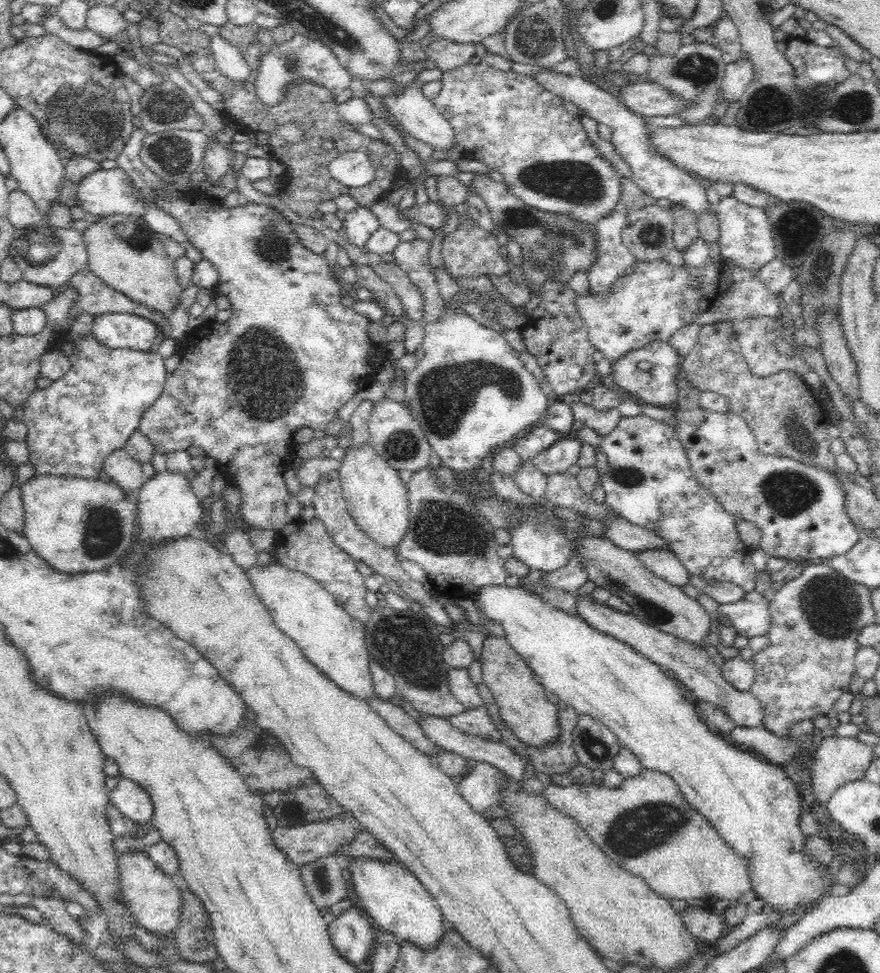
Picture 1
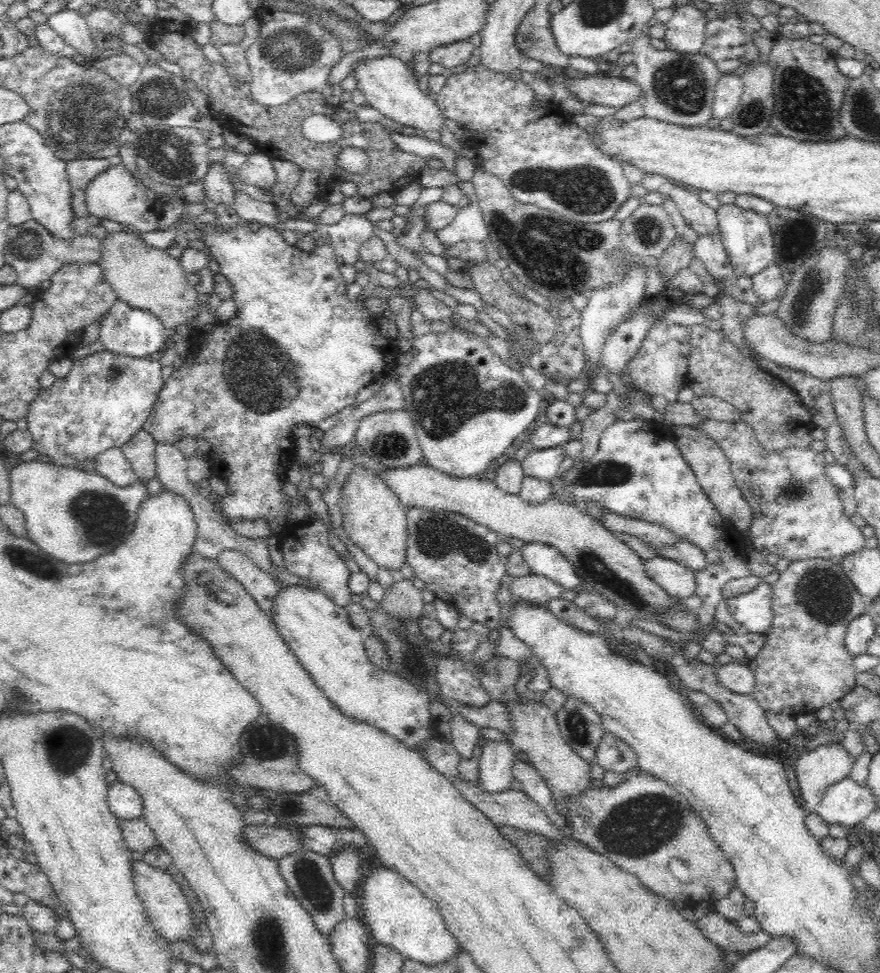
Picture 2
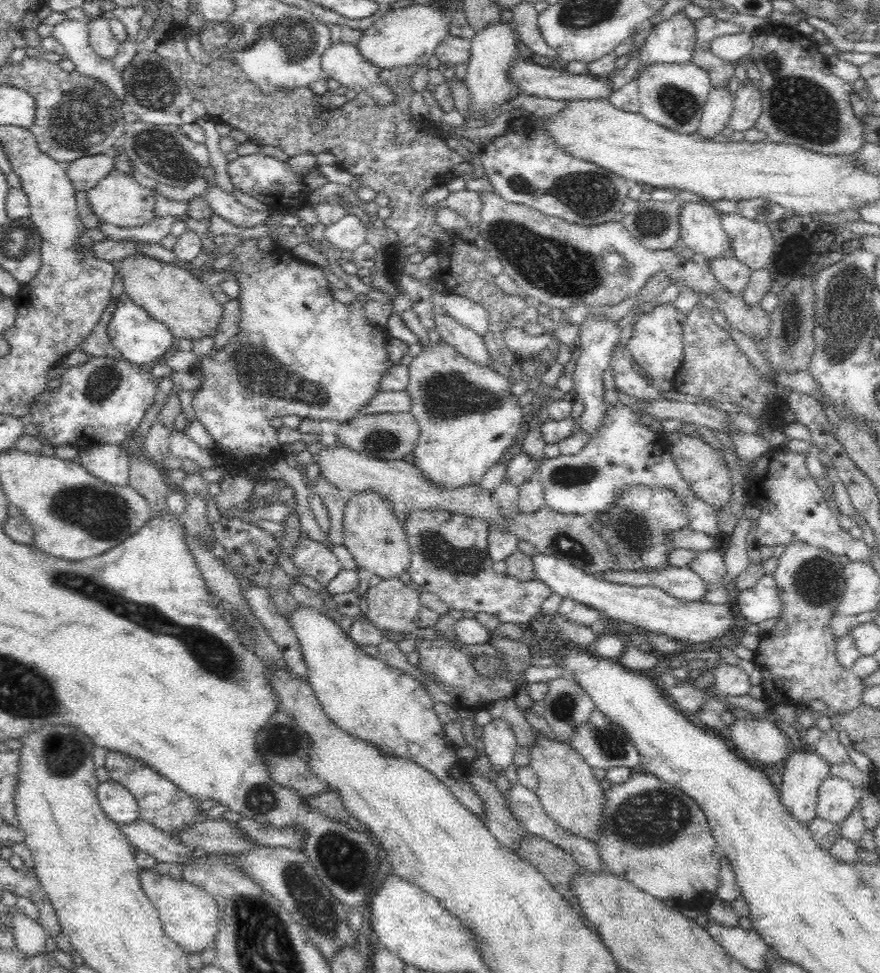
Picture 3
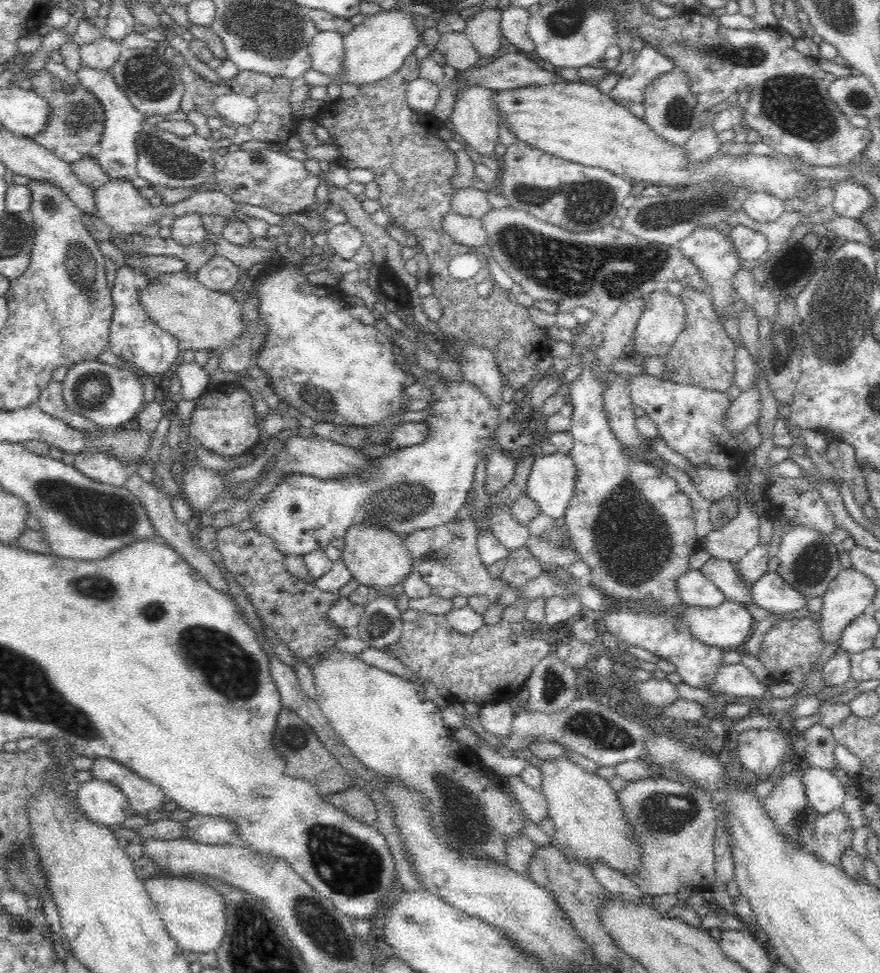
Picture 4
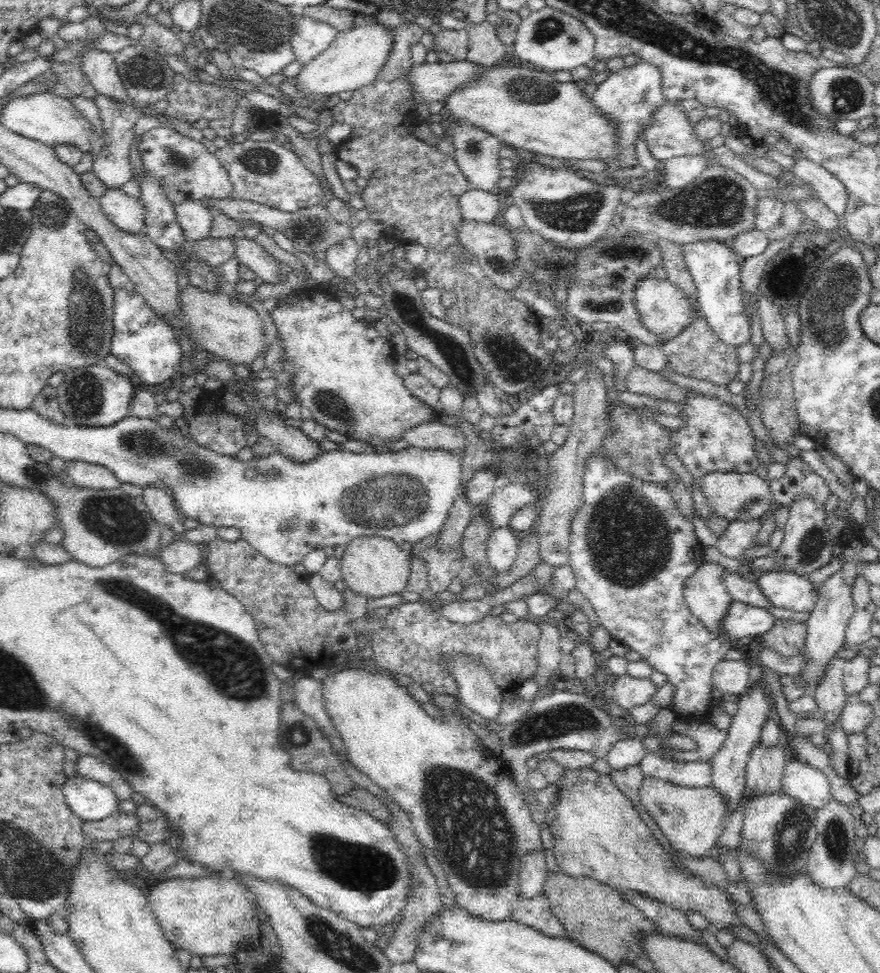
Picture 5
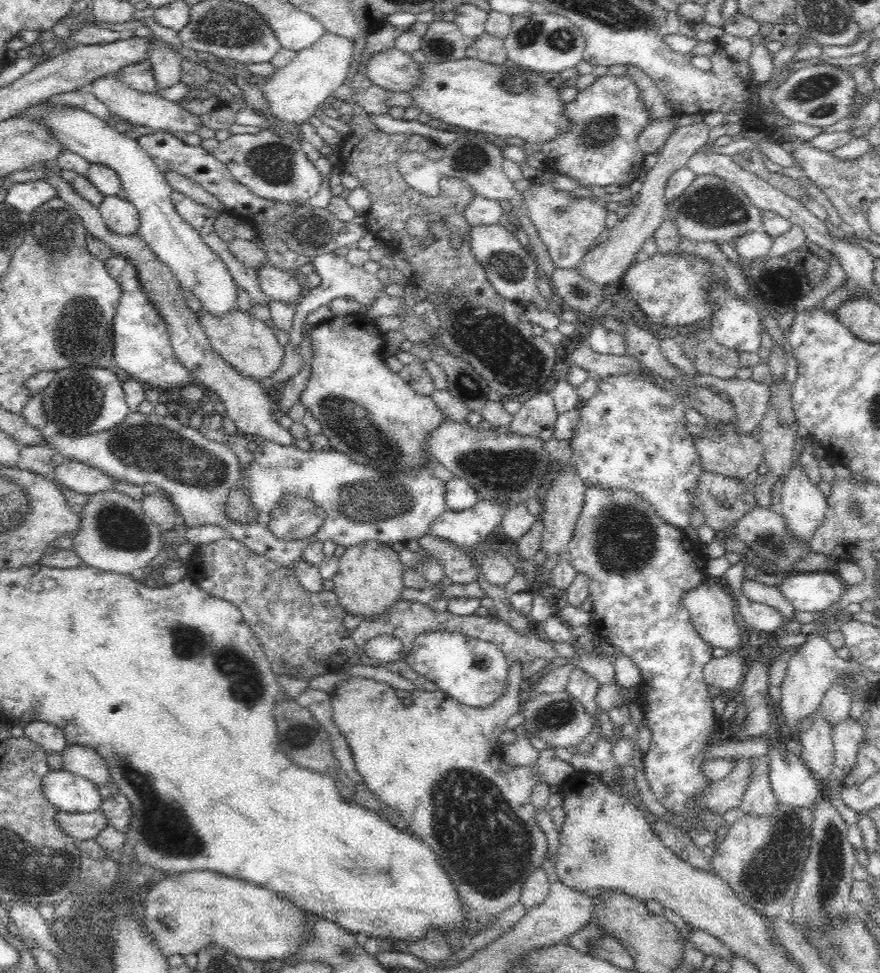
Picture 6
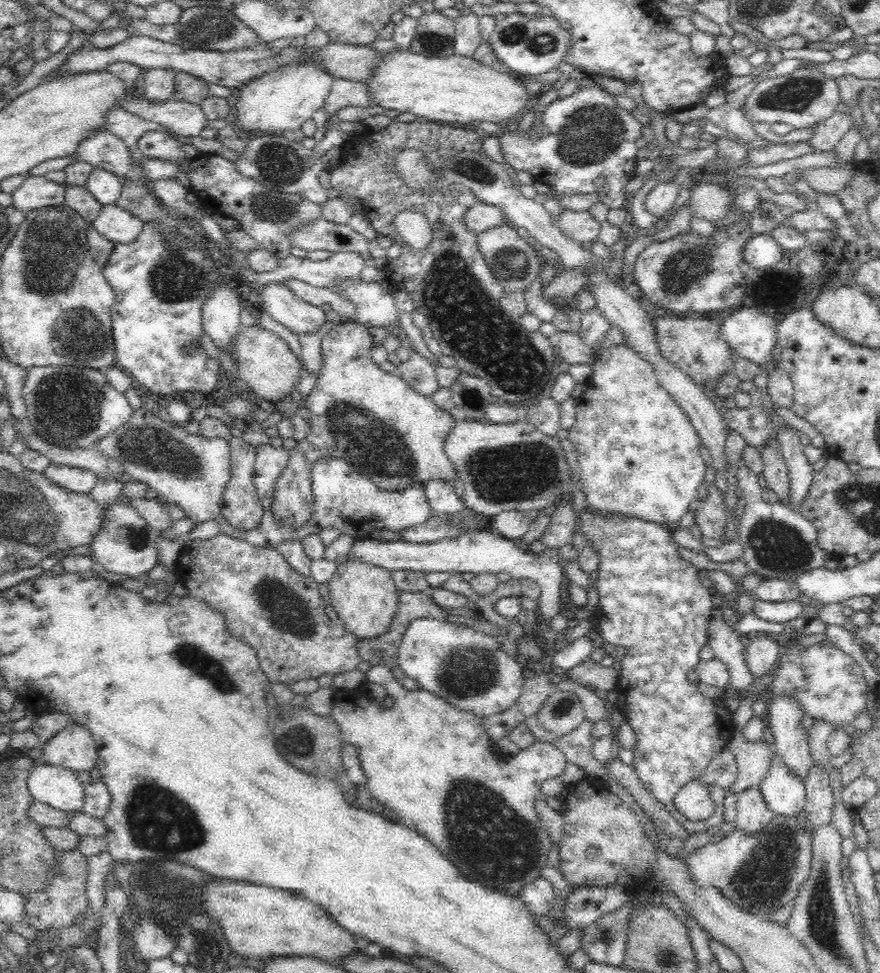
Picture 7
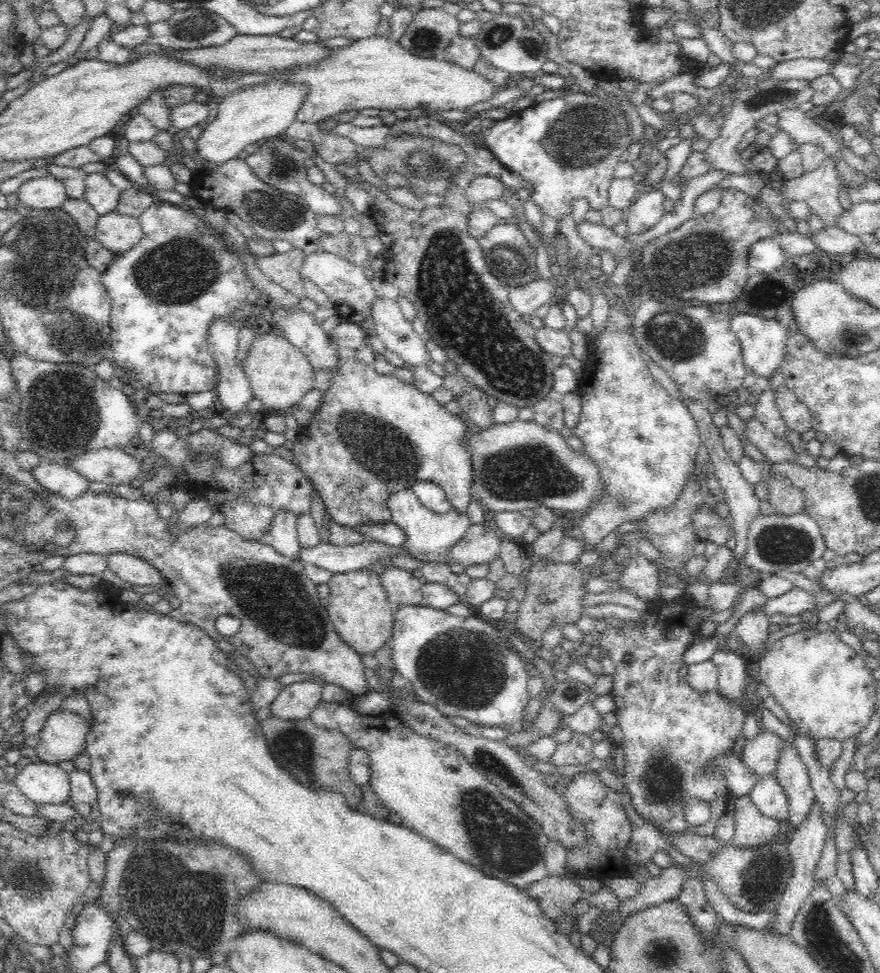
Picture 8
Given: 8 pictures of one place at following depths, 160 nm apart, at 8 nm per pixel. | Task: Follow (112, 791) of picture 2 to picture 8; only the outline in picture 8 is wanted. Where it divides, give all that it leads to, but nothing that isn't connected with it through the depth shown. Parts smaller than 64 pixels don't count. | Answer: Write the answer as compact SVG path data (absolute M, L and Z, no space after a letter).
M28 764L17 774L14 785L39 805L66 805L71 798L69 774L55 764Z

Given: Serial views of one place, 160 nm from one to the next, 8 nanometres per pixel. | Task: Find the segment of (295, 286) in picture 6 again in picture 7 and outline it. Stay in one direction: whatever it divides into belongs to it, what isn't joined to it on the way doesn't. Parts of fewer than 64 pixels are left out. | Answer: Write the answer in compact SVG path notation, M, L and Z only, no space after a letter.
M272 282L259 288L262 310L296 333L314 332L324 326L326 314L298 298L283 282Z

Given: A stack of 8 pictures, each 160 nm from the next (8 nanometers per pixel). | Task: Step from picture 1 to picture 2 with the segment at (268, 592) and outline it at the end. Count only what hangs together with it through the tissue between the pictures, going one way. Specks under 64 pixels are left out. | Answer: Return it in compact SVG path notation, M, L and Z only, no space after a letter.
M307 586L279 587L270 615L280 637L324 690L328 701L342 713L375 724L418 751L420 742L438 736L426 692L400 679L392 670L375 669L365 652L366 632L356 628L348 611L338 607L326 594Z

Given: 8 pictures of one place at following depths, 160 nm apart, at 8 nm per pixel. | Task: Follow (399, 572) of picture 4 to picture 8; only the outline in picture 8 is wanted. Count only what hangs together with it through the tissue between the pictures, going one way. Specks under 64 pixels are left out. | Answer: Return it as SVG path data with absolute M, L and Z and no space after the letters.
M370 569L344 572L334 575L328 583L327 613L330 621L345 644L361 655L373 655L378 648L387 644L394 632L395 608L388 599L380 575Z

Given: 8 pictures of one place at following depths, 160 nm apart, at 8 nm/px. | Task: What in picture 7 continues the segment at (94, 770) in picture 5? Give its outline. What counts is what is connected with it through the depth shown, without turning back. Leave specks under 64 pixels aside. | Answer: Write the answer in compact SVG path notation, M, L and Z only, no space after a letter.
M69 725L45 742L42 757L46 765L56 765L78 772L90 772L97 767L98 751L96 743L84 726Z

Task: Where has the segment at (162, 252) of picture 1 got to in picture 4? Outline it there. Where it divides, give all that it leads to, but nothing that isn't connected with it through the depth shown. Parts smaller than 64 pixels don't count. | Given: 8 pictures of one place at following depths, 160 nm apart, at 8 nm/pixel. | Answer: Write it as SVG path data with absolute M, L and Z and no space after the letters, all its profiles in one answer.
M146 273L147 284L138 290L140 305L148 318L166 332L172 333L179 342L180 352L186 350L223 350L238 338L244 330L242 304L234 301L228 293L210 290L198 279L195 273Z

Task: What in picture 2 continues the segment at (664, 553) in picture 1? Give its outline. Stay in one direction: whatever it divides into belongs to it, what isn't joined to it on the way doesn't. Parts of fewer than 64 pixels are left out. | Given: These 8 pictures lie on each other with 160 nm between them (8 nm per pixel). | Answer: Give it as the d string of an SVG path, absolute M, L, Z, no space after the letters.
M656 555L645 562L644 569L652 581L656 581L676 599L686 600L695 594L697 587L695 586L694 572L682 564Z

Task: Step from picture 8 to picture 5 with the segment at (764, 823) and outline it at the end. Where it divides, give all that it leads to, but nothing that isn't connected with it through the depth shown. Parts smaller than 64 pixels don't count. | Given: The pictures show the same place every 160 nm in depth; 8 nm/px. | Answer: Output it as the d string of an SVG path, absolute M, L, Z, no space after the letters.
M761 738L754 742L748 754L745 781L749 790L768 794L780 789L787 765L784 759L784 740L779 744L764 744Z

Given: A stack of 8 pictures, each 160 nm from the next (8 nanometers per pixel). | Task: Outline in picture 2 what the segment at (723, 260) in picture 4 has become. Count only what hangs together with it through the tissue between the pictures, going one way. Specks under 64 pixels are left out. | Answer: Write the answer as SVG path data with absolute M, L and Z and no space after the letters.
M652 173L644 174L640 182L647 192L660 192L665 199L673 200L694 232L719 235L716 211L700 199L696 189L680 187L671 178Z

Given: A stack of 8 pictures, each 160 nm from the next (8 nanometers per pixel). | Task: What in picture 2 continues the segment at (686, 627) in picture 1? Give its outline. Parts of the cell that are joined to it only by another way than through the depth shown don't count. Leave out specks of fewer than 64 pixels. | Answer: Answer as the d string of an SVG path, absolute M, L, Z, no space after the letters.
M416 465L406 468L395 468L387 472L380 472L385 478L388 486L398 495L400 502L408 508L428 508L436 511L450 511L468 516L478 524L487 526L502 538L516 538L524 542L543 542L557 548L563 556L570 562L572 568L583 582L585 591L595 591L610 600L616 607L620 607L634 619L663 622L666 624L666 616L670 610L685 610L684 600L672 597L656 581L648 577L644 569L645 561L642 560L626 542L623 542L617 535L608 531L586 511L574 505L560 503L552 498L544 502L530 504L524 502L521 496L508 494L500 490L495 482L472 478L458 478L437 471L430 465Z

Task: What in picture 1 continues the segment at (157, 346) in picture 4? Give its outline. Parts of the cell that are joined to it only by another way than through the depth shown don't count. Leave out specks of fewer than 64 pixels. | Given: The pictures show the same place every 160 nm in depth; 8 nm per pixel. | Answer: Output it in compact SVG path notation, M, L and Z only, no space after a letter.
M104 313L93 321L93 335L108 348L151 351L158 336L156 324L136 313Z

